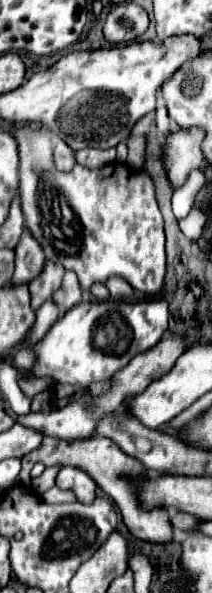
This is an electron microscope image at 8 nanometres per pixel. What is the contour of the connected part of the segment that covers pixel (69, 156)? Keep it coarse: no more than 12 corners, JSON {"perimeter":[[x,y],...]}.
{"perimeter":[[60,140],[54,148],[56,170],[76,164],[74,152]]}

